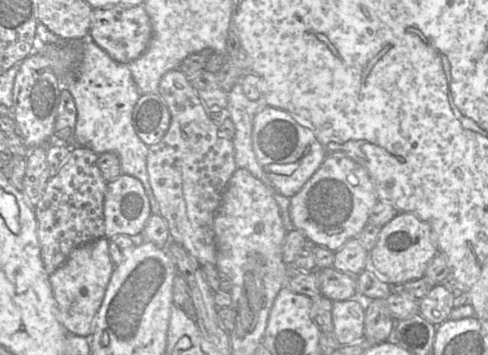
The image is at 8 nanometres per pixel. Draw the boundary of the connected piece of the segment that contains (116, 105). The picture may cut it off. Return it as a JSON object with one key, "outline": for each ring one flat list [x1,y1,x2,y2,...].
{"outline":[[40,23,36,27,36,40,53,45,59,45,61,42,80,42,81,58,71,62,69,70,65,73,64,89,72,94,77,109,75,131,72,135,74,146,89,148,98,155,105,152,115,153,119,157,122,174,133,176,142,183,150,202,151,215,159,215,159,206,147,172,149,146,138,137,132,122,132,112,141,93,128,65,113,59,90,37,64,39]]}

